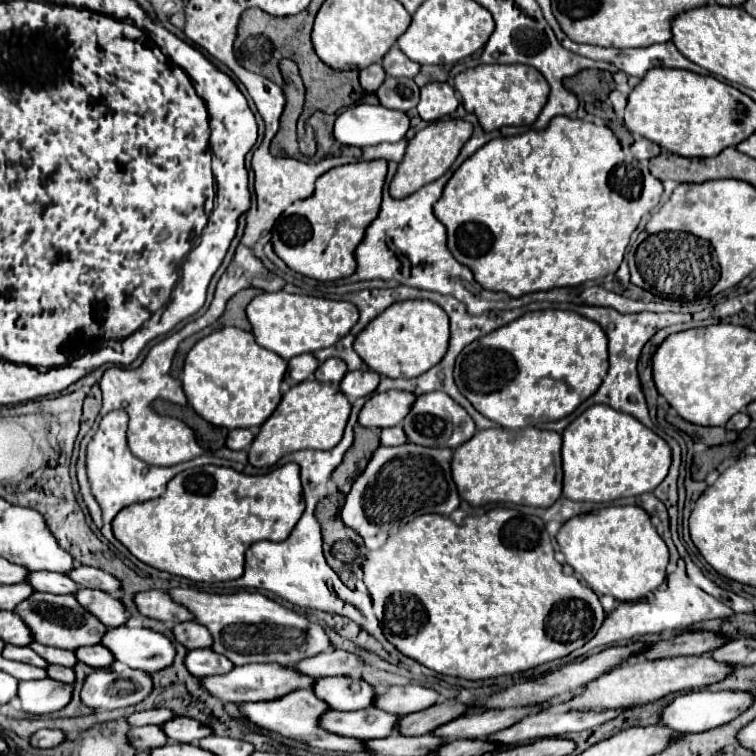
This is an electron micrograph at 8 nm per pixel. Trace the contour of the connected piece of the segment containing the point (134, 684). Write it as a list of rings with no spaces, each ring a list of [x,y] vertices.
[[[96,670],[84,680],[80,700],[94,710],[116,710],[142,702],[150,690],[152,680],[146,672],[124,670],[116,674],[112,670]]]

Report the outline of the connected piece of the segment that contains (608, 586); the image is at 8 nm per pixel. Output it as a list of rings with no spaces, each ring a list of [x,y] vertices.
[[[608,506],[594,514],[574,516],[562,524],[556,540],[564,560],[588,582],[596,594],[610,594],[620,602],[636,602],[648,592],[654,592],[666,578],[668,548],[640,506]]]

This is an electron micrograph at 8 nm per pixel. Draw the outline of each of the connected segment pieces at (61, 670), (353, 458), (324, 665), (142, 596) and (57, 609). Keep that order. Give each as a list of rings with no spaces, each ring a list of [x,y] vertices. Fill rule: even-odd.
[[[48,666],[46,672],[48,672],[48,678],[52,678],[52,680],[66,682],[66,684],[74,682],[74,670],[72,668],[66,668],[66,666]]]
[[[354,426],[354,442],[348,448],[342,464],[332,472],[332,482],[352,482],[360,472],[364,472],[372,452],[380,444],[380,428]]]
[[[324,650],[316,656],[296,662],[294,670],[310,678],[320,678],[320,676],[346,676],[352,674],[354,668],[362,668],[362,666],[364,662],[358,656],[352,656],[350,652]]]
[[[146,590],[146,592],[138,592],[134,596],[134,604],[138,608],[138,612],[142,616],[160,620],[160,622],[186,622],[192,620],[190,612],[180,608],[180,604],[176,604],[166,592],[162,590]]]
[[[32,592],[26,600],[22,600],[12,612],[16,612],[24,624],[30,628],[34,642],[64,650],[74,650],[80,646],[94,646],[100,644],[100,636],[104,636],[106,626],[100,624],[92,614],[84,612],[76,598],[72,594],[58,596],[58,594],[44,594],[44,592]]]

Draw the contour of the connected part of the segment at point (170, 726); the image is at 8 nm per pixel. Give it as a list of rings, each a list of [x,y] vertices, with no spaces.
[[[176,716],[174,720],[168,720],[162,726],[162,730],[166,736],[170,736],[172,742],[192,742],[192,744],[198,744],[200,738],[212,734],[208,726],[200,724],[198,720],[184,718],[184,716]]]

